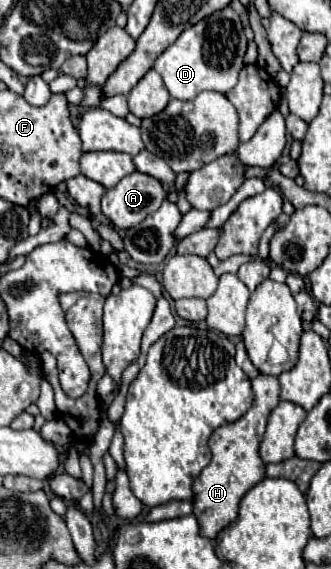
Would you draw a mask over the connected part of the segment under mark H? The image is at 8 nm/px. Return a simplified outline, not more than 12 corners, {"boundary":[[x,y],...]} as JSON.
{"boundary":[[275,375],[249,379],[253,403],[209,437],[211,463],[193,481],[203,535],[237,519],[265,477],[259,443],[279,403]]}

